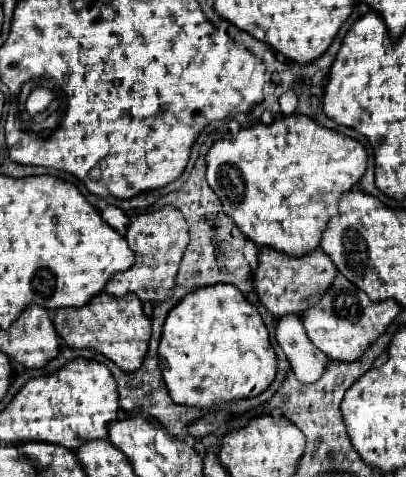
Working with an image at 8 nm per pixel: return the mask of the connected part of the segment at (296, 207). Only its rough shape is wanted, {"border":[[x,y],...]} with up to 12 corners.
{"border":[[307,115],[215,141],[207,183],[255,245],[319,247],[367,151]]}

